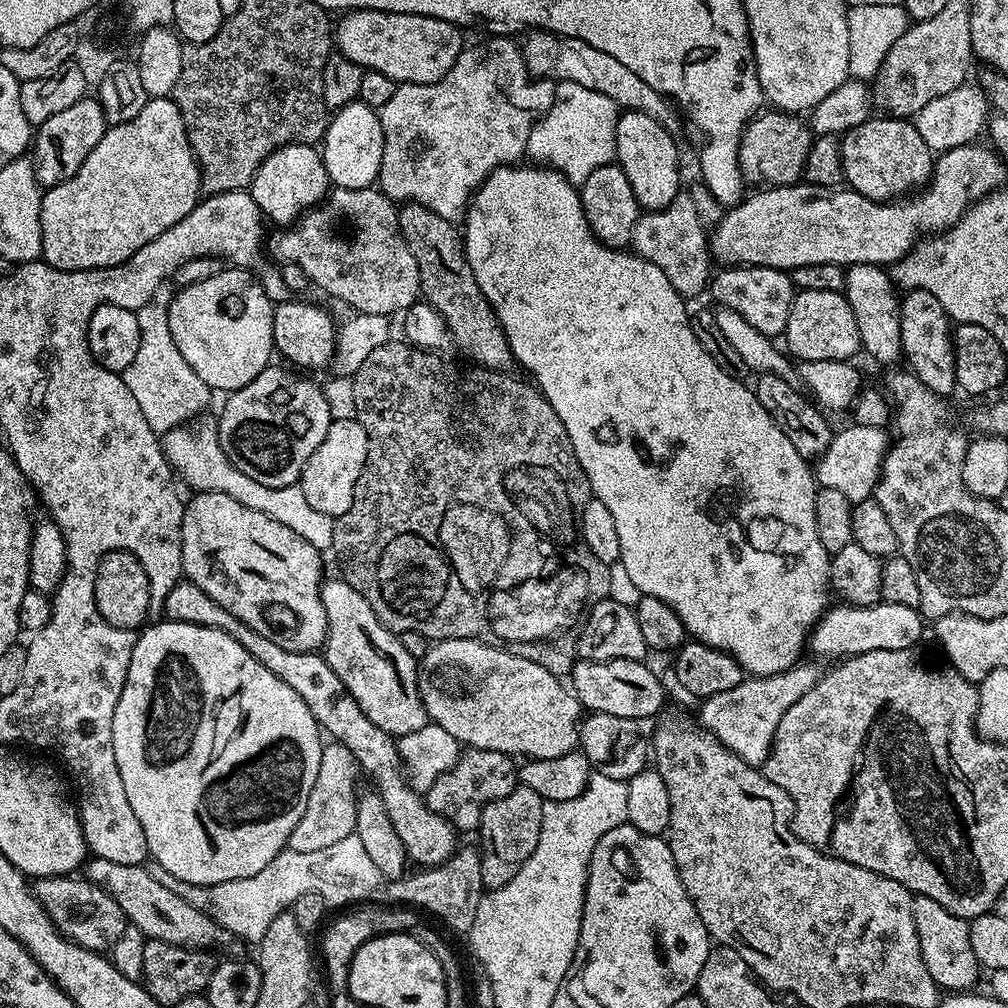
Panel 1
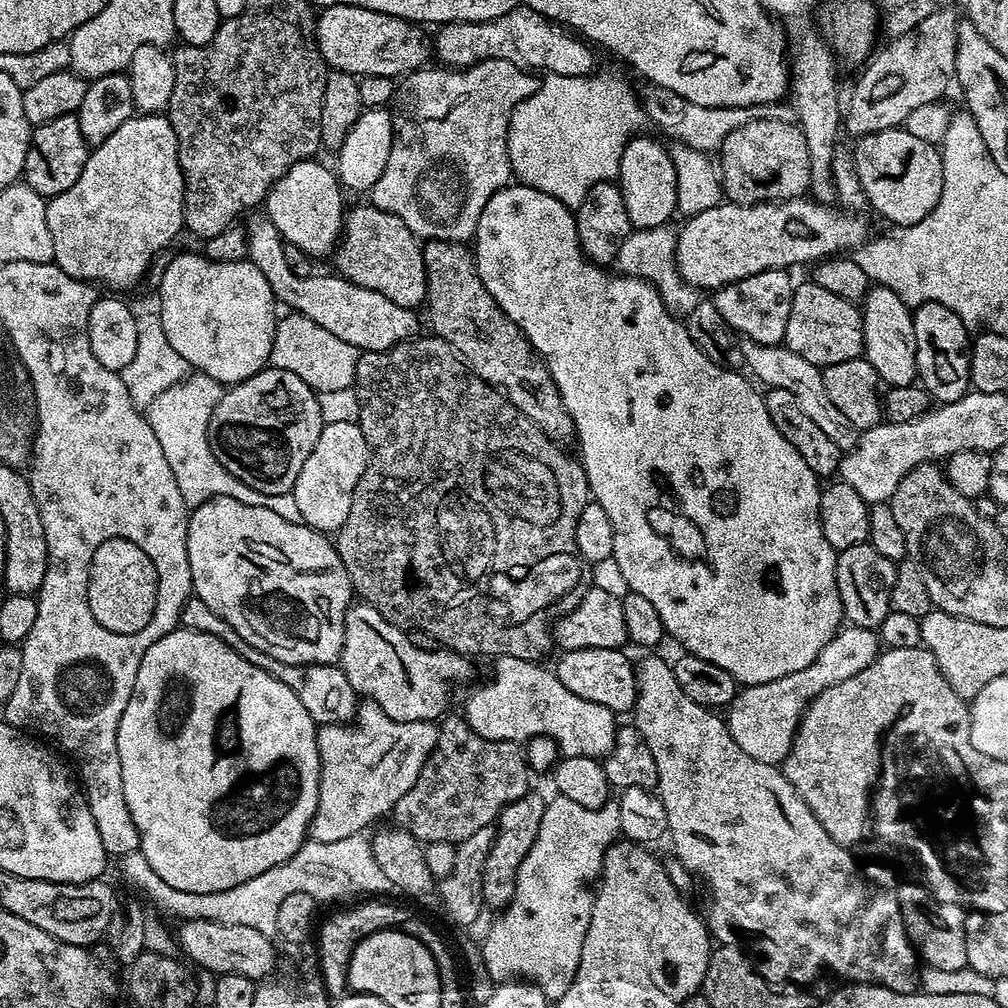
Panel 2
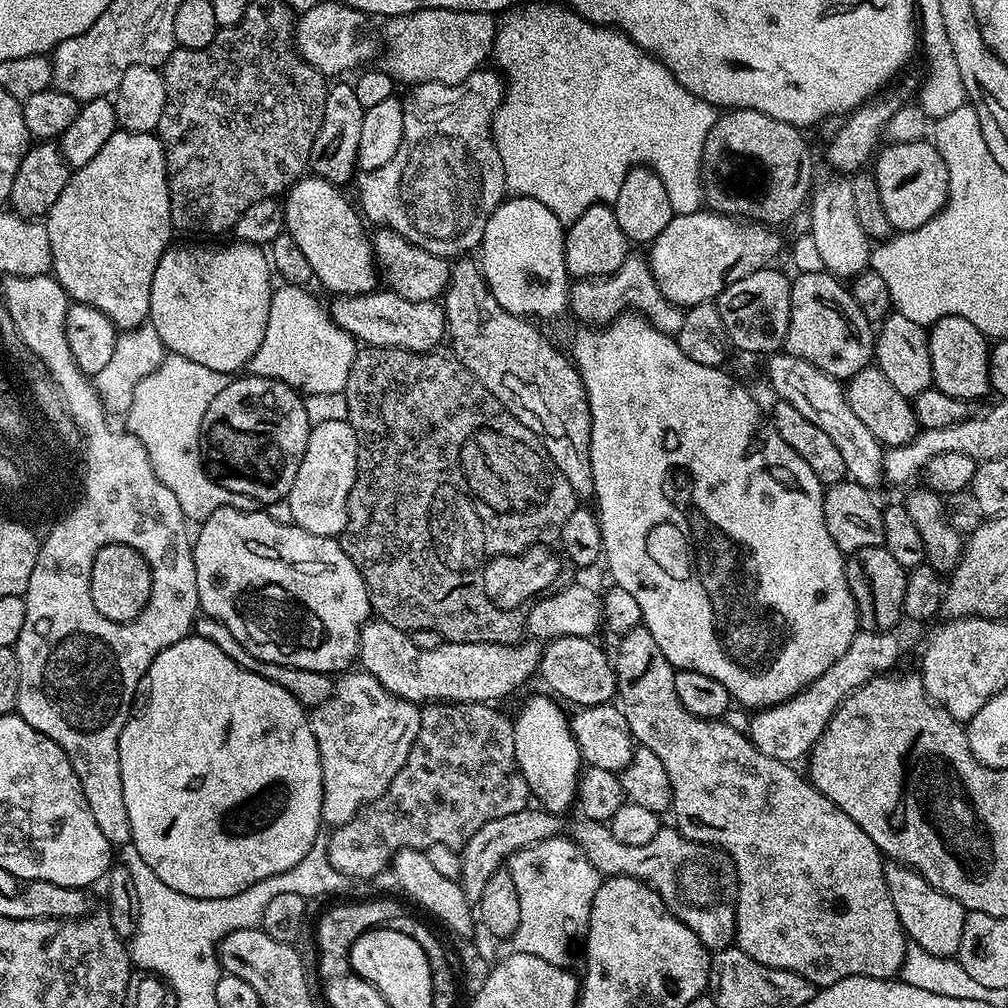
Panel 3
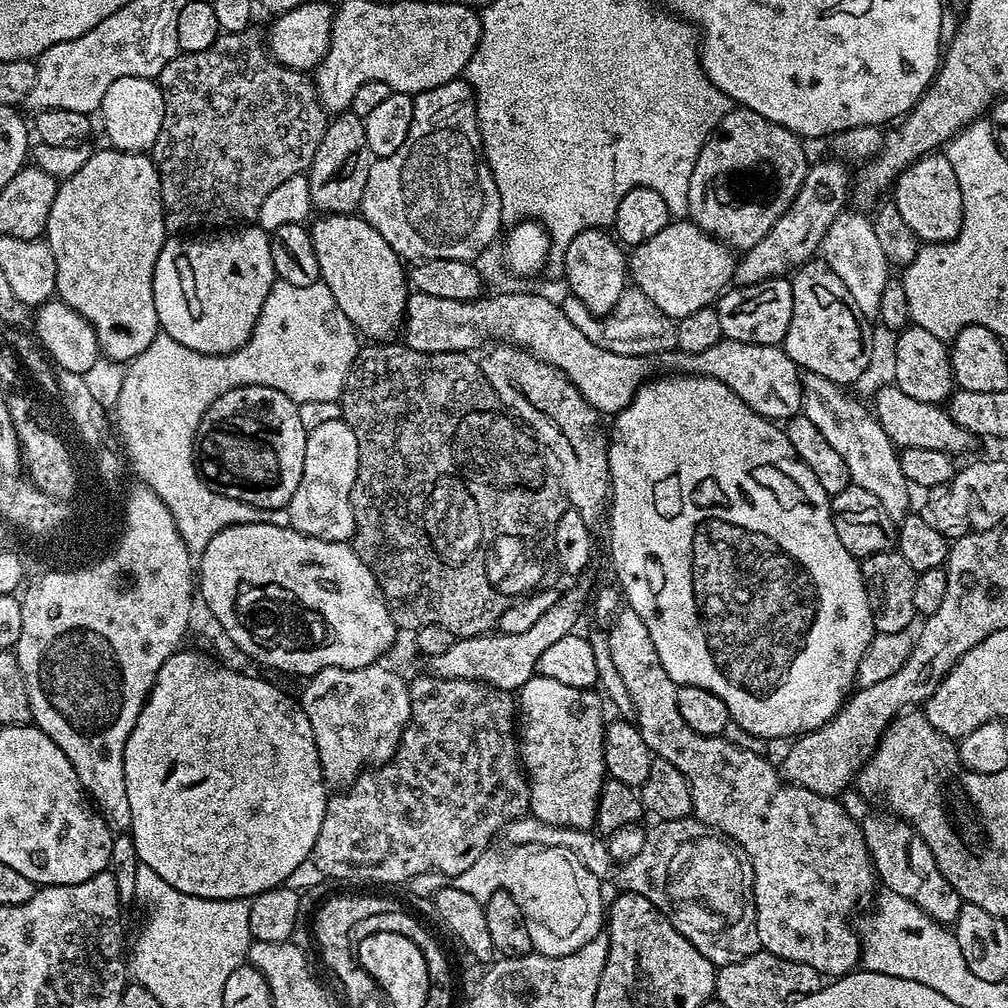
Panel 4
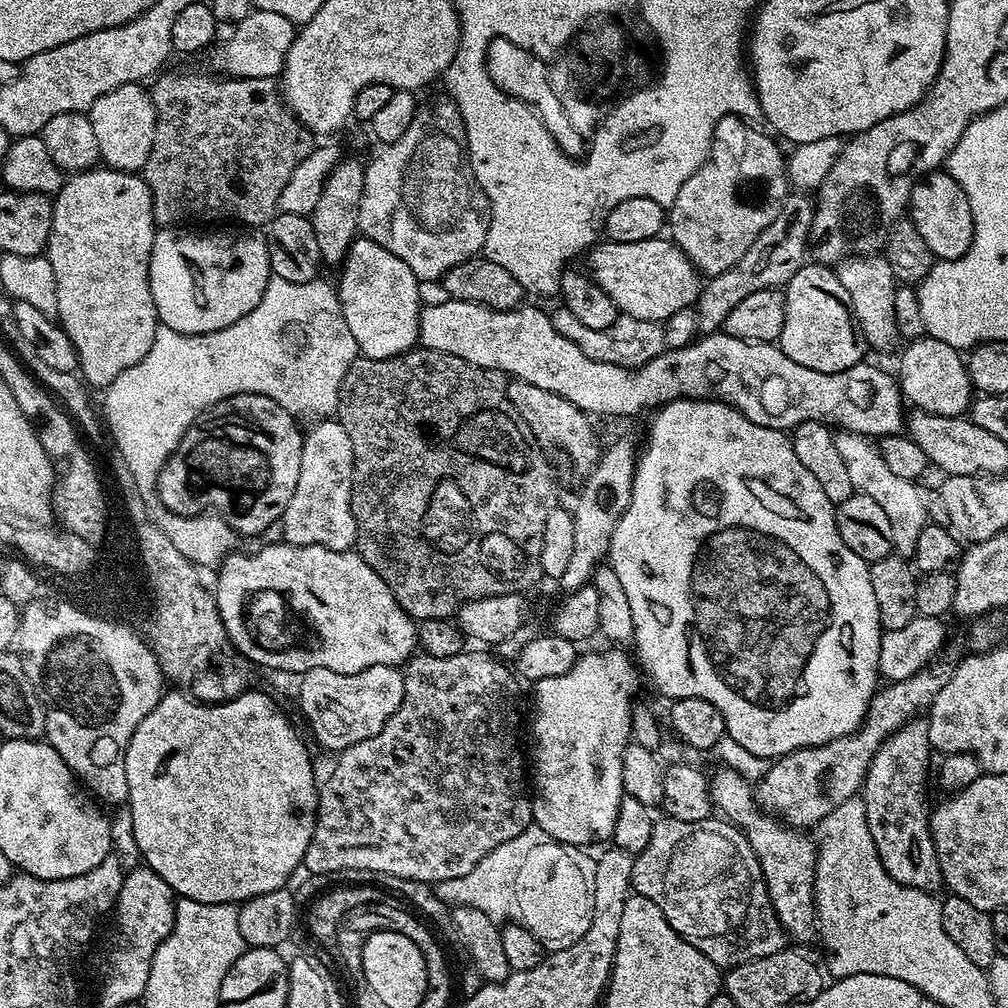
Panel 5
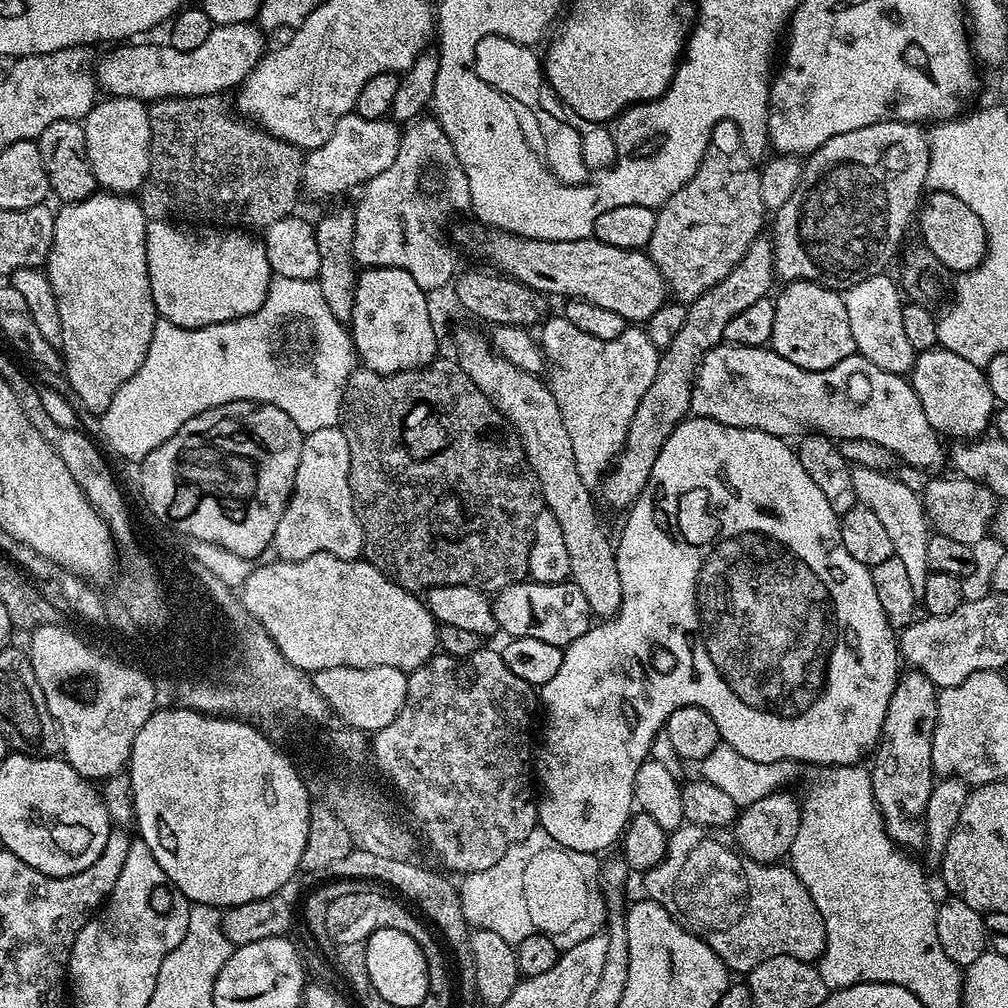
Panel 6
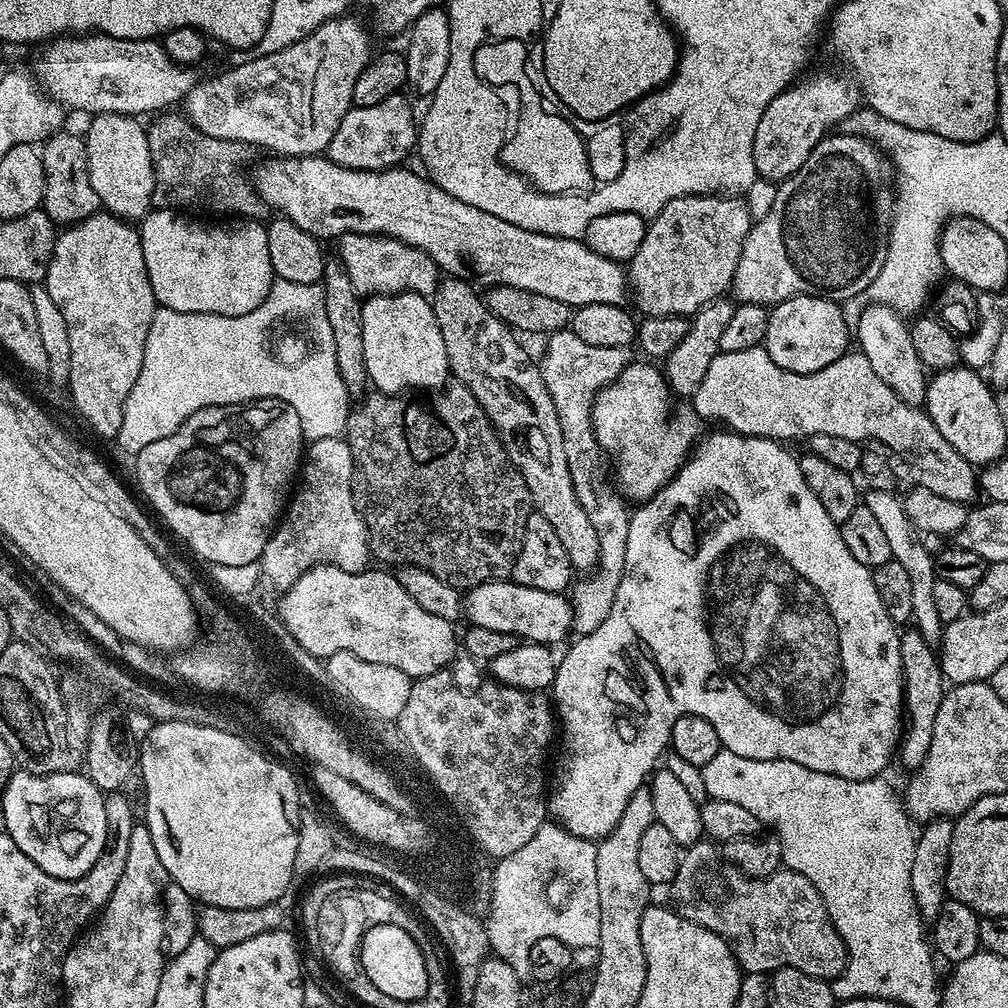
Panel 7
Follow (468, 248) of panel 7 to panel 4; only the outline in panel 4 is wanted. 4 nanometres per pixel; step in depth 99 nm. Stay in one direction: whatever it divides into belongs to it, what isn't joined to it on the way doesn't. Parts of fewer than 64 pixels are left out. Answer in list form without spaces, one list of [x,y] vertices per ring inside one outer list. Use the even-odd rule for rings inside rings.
[[[680,218],[670,222],[654,238],[635,245],[628,256],[631,283],[646,294],[662,314],[674,321],[715,305],[718,297],[733,283],[737,253],[728,245],[707,236],[696,224]]]

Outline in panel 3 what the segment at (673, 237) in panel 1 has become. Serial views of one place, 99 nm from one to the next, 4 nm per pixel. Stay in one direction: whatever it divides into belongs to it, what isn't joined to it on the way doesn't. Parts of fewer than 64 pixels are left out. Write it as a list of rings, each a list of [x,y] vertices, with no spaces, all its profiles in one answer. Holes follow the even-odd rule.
[[[644,254],[641,256],[628,255],[626,262],[622,262],[622,266],[618,266],[618,270],[614,270],[612,276],[601,276],[594,280],[576,280],[569,289],[568,304],[571,315],[576,315],[580,322],[588,326],[603,326],[615,319],[623,310],[633,310],[645,316],[659,332],[669,334],[682,330],[682,318],[685,314],[685,309],[681,308],[679,304],[672,304],[665,298],[658,282],[652,276],[652,267],[648,264],[648,257]]]

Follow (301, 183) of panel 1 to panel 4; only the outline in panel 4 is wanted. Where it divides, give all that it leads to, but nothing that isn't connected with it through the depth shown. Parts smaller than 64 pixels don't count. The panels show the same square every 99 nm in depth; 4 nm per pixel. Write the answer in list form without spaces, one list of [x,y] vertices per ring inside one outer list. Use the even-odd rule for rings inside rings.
[[[320,214],[310,224],[314,254],[318,254],[320,280],[334,294],[338,310],[350,318],[361,337],[388,342],[401,331],[410,295],[405,261],[360,214]]]

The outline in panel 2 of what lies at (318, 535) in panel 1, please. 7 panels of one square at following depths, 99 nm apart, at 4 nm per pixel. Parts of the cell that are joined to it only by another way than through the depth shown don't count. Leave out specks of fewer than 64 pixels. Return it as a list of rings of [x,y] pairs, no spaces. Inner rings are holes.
[[[193,371],[179,380],[170,390],[162,390],[158,398],[148,405],[146,415],[148,424],[154,430],[154,438],[162,446],[162,454],[166,454],[166,462],[170,462],[170,470],[174,470],[174,482],[178,482],[178,490],[182,490],[182,498],[190,506],[206,502],[210,498],[235,498],[238,502],[246,502],[246,506],[266,506],[266,510],[274,510],[274,514],[286,518],[286,522],[301,522],[298,514],[298,502],[294,502],[291,492],[267,496],[246,482],[238,482],[218,458],[210,450],[208,441],[208,423],[210,414],[214,414],[214,406],[224,396],[225,385],[219,384],[206,374]]]

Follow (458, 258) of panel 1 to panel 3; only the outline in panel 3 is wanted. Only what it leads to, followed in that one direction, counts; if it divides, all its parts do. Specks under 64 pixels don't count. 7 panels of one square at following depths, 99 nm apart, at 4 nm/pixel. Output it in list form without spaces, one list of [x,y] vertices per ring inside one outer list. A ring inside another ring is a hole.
[[[460,258],[451,265],[452,273],[448,279],[448,288],[442,297],[442,307],[444,309],[444,322],[446,325],[446,336],[452,345],[450,351],[452,355],[458,357],[534,434],[540,437],[540,441],[546,446],[554,466],[566,474],[566,482],[576,491],[577,497],[591,497],[595,493],[594,478],[592,477],[592,466],[590,460],[590,430],[592,429],[592,415],[588,405],[588,395],[584,389],[584,383],[580,377],[580,371],[572,363],[567,355],[564,356],[535,328],[531,319],[523,316],[515,316],[513,312],[507,312],[502,306],[498,306],[498,298],[488,289],[488,284],[484,281],[484,274],[480,271],[479,263],[472,258]]]

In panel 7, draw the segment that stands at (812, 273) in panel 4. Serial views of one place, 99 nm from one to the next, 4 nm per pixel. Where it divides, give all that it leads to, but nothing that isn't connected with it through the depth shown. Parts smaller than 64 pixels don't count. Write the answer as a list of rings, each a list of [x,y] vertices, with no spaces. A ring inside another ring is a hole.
[[[795,296],[783,300],[769,311],[766,338],[762,347],[770,354],[770,358],[774,358],[774,362],[778,362],[778,366],[782,366],[782,370],[790,370],[794,374],[814,374],[849,351],[848,334],[850,338],[850,325],[844,317],[843,307],[837,301],[821,296]]]

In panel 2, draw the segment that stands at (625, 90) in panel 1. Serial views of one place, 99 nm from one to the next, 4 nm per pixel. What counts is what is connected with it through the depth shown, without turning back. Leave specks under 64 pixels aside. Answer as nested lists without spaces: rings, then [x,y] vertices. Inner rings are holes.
[[[515,8],[490,22],[454,22],[435,29],[434,56],[449,68],[469,68],[483,60],[505,60],[533,74],[591,76],[597,71],[591,43],[573,34],[565,25],[547,20],[538,10]],[[653,85],[647,90],[649,91],[648,97],[643,97],[642,107],[651,124],[653,122],[658,129],[683,147],[700,151],[717,151],[731,131],[740,126],[746,126],[749,122],[776,121],[793,124],[797,121],[796,111],[786,100],[751,104],[744,107],[702,107],[698,106],[697,103],[682,99],[680,95],[675,94],[672,90],[666,90],[665,87]]]

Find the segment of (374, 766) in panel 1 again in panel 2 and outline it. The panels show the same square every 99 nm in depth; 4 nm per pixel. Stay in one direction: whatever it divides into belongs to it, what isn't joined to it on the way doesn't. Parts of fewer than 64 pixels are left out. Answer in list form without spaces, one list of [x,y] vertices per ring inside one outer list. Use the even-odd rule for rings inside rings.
[[[190,598],[182,606],[179,627],[202,634],[214,634],[214,638],[218,638],[218,642],[226,642],[226,646],[230,646],[230,650],[234,650],[234,654],[246,658],[246,662],[250,662],[250,666],[258,666],[258,670],[266,670],[266,674],[270,674],[270,678],[278,678],[278,682],[282,682],[282,686],[290,686],[290,690],[294,690],[294,695],[298,697],[298,702],[302,702],[302,706],[306,706],[306,714],[310,714],[310,718],[317,726],[347,724],[355,717],[358,694],[354,690],[354,686],[350,686],[350,678],[346,678],[346,674],[336,664],[278,662],[278,658],[270,658],[270,654],[262,654],[262,650],[254,650],[254,646],[250,646],[250,642],[246,642],[242,638],[242,634],[238,634],[238,630],[234,630],[234,626],[230,626],[230,622],[222,622],[222,618],[218,618],[218,614],[214,614],[214,610],[210,610],[210,606],[206,606],[206,602],[195,598]]]

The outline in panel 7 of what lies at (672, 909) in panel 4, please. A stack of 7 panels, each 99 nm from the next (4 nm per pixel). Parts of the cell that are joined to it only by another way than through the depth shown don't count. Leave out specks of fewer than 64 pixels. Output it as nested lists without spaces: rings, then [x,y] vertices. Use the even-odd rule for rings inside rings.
[[[688,854],[681,855],[678,874],[672,880],[671,903],[675,911],[690,922],[718,934],[732,945],[732,953],[745,973],[763,972],[771,974],[778,968],[802,970],[802,974],[810,974],[819,980],[829,982],[841,976],[848,964],[848,951],[838,934],[838,930],[830,922],[826,906],[814,890],[810,878],[802,878],[802,874],[781,870],[765,880],[755,880],[753,876],[742,874],[727,860],[717,859],[717,864],[703,864],[692,860]]]

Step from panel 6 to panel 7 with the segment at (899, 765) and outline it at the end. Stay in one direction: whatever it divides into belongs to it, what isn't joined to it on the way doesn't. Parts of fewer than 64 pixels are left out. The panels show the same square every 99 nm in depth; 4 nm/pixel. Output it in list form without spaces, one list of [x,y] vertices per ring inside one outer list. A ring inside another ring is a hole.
[[[917,630],[900,632],[900,653],[902,654],[902,678],[904,679],[904,718],[902,735],[898,745],[898,760],[915,770],[922,766],[926,754],[930,750],[930,738],[934,738],[934,718],[938,718],[938,706],[942,706],[942,698],[946,691],[944,671],[940,669],[940,661],[934,648],[926,643],[922,634]]]

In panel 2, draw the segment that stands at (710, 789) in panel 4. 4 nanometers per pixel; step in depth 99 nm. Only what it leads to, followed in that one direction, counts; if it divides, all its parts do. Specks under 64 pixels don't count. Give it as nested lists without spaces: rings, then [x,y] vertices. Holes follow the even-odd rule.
[[[648,654],[641,664],[635,665],[636,670],[636,707],[634,709],[634,726],[646,738],[646,746],[650,746],[650,754],[654,754],[654,766],[658,766],[658,782],[654,789],[662,806],[666,806],[666,822],[668,823],[667,839],[672,839],[675,859],[693,877],[701,876],[712,897],[708,900],[706,923],[708,931],[717,945],[725,944],[740,949],[763,980],[776,986],[812,986],[819,980],[840,980],[844,984],[877,984],[895,992],[914,992],[918,988],[918,957],[906,934],[906,926],[902,922],[902,910],[898,910],[898,890],[900,884],[896,880],[897,873],[887,863],[868,862],[864,868],[864,876],[856,865],[857,857],[849,849],[842,847],[826,830],[822,830],[822,822],[814,818],[810,806],[802,802],[798,790],[790,786],[783,771],[777,765],[758,762],[758,758],[750,758],[738,742],[728,733],[728,725],[723,715],[713,709],[703,708],[695,704],[678,686],[678,678],[674,678],[671,663],[660,654]]]

